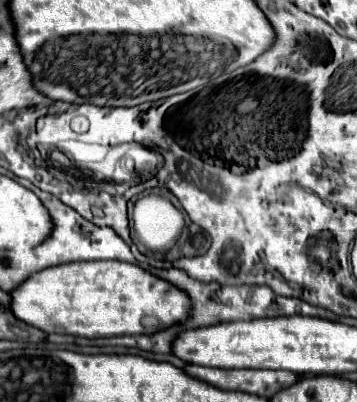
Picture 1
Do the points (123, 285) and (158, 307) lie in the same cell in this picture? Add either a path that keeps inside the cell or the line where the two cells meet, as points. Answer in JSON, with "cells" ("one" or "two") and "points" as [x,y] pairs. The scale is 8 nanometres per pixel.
{"cells":"one","points":[[140,302]]}

